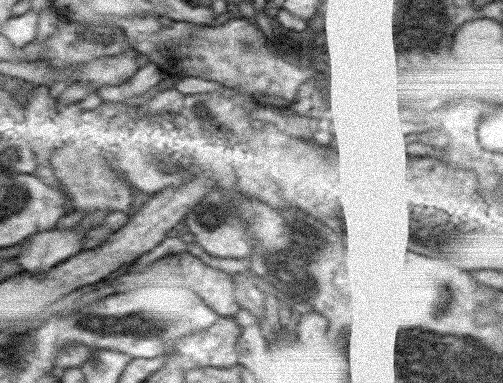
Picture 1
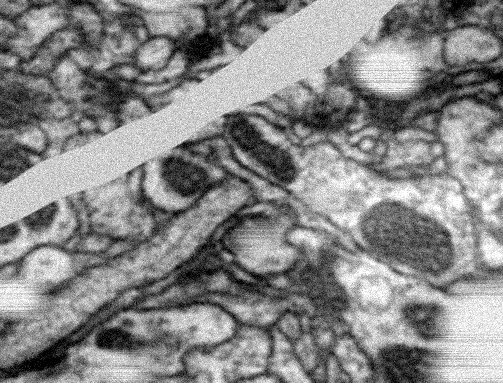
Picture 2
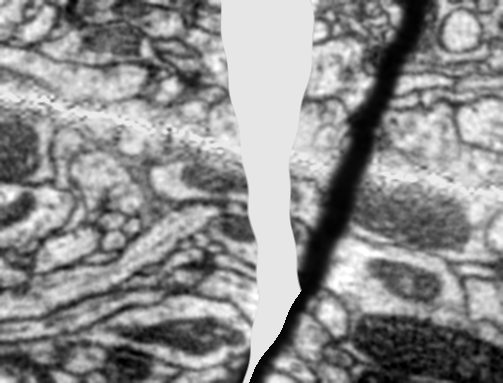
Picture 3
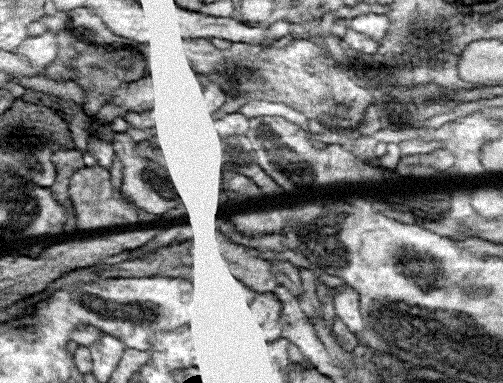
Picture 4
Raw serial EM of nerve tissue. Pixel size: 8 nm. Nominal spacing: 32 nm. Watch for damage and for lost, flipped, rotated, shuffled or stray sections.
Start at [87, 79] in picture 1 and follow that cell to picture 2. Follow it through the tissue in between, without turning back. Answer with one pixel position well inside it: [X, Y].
[155, 54]

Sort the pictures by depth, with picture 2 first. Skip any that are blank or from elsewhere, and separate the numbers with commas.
2, 4, 1, 3

